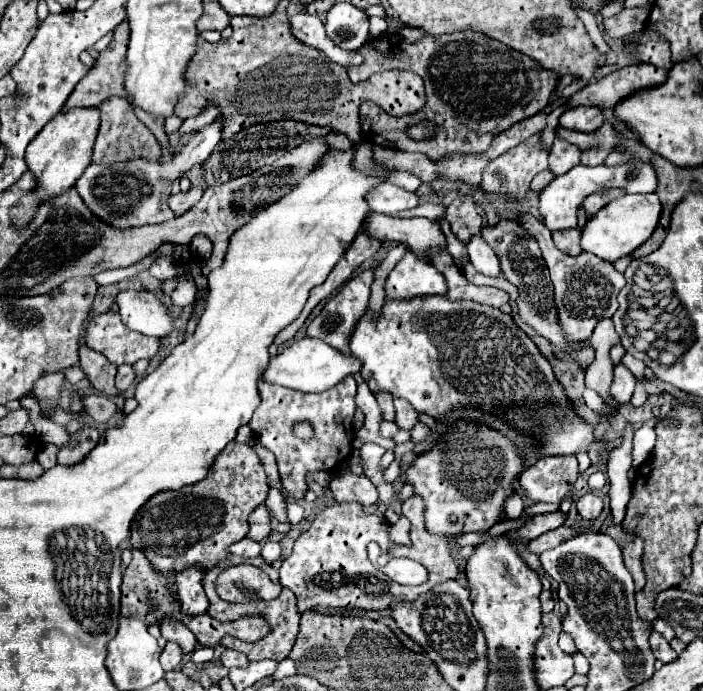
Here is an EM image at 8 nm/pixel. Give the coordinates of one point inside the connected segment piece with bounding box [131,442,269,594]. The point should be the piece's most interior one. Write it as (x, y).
(178, 529)

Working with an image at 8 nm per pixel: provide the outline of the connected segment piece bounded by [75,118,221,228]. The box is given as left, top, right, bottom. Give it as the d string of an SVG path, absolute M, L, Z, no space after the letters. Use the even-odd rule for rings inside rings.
M217 118L213 124L201 128L191 136L187 146L177 152L169 162L119 162L119 164L91 164L83 176L77 180L75 188L79 196L85 200L85 204L101 216L101 220L107 220L109 224L115 224L117 228L125 226L143 226L143 224L161 224L165 220L173 220L175 214L167 206L167 198L171 194L171 182L175 178L185 176L185 172L193 164L201 164L213 148L221 140L221 120Z

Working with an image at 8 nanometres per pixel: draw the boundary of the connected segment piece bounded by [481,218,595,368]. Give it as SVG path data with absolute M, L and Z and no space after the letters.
M515 218L501 220L497 226L487 226L487 228L483 228L481 234L483 234L485 242L497 254L505 278L513 286L517 286L517 290L519 290L519 298L517 298L519 318L523 322L527 322L537 334L541 334L543 338L547 338L553 346L559 346L561 350L565 350L571 356L571 360L579 362L581 368L587 368L593 362L593 358L595 358L595 348L589 346L587 342L569 342L567 340L567 336L565 336L565 332L561 328L561 322L559 322L557 304L553 300L551 278L549 278L547 266L543 262L543 256L539 252L539 246L535 244L535 240L523 228L519 228L519 224L517 224Z

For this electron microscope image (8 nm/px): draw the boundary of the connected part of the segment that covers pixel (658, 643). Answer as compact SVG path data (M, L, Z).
M653 630L651 636L649 636L649 644L651 644L651 650L653 650L655 658L661 660L663 664L667 664L671 658L677 656L677 652L669 646L669 642L667 642L659 632L655 632L655 630Z

